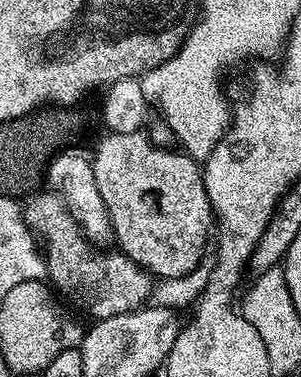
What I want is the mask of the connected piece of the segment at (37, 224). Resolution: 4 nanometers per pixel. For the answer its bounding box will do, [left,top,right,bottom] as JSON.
[22,192,151,321]

